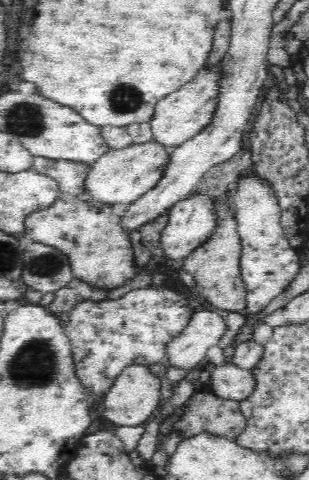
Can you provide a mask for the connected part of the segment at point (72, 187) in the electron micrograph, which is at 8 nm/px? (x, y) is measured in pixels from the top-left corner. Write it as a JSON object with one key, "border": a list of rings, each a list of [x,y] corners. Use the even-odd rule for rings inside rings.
{"border":[[[33,157],[32,169],[55,180],[59,192],[81,195],[88,191],[85,181],[90,165],[87,162]]]}

